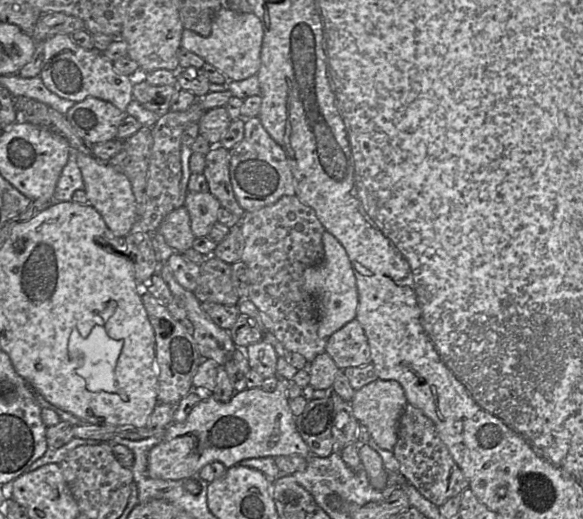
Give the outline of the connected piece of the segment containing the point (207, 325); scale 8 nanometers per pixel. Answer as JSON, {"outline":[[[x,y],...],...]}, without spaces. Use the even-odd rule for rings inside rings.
{"outline":[[[166,263],[160,265],[158,273],[168,285],[173,297],[182,301],[187,318],[193,325],[192,337],[200,355],[214,360],[219,366],[225,365],[236,350],[229,332],[213,322],[201,308],[193,292],[177,282]]]}

